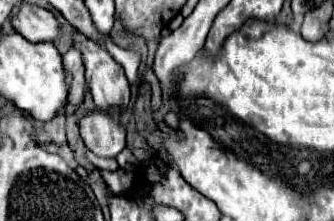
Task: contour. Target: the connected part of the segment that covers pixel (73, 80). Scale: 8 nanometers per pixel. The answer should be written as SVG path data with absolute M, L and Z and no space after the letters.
M69 48L69 52L63 56L63 64L67 70L67 82L71 86L69 104L79 104L85 92L85 66L81 52L77 48Z

